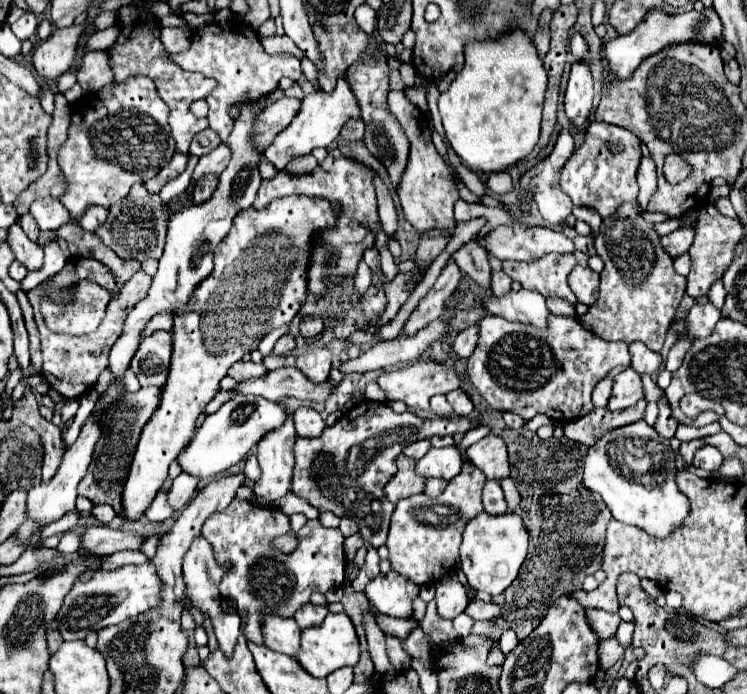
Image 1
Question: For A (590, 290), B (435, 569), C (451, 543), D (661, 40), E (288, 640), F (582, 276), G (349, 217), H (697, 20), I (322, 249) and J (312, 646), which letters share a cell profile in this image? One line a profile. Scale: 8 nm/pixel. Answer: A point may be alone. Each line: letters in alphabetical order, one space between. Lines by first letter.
A F
B C
D H
E
G I
J

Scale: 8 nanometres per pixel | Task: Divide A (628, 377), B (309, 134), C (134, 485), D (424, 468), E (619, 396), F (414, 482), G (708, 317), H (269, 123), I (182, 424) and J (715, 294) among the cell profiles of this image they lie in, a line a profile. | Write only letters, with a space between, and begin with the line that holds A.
A E
B
C I
D
F
G
H
J

